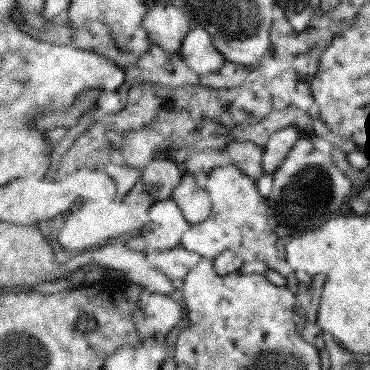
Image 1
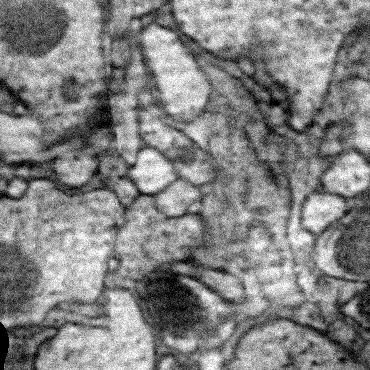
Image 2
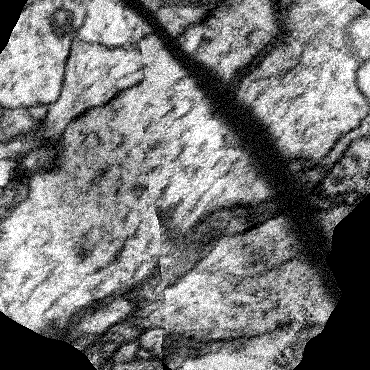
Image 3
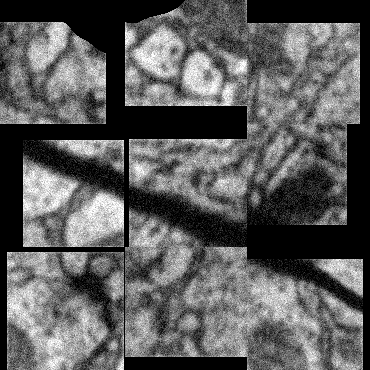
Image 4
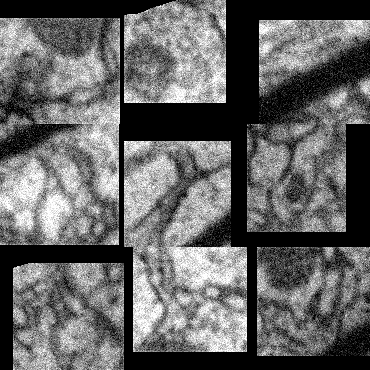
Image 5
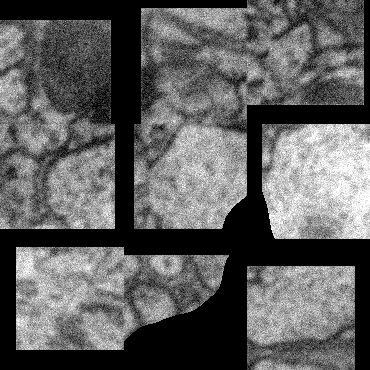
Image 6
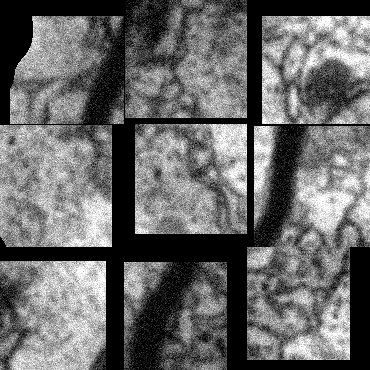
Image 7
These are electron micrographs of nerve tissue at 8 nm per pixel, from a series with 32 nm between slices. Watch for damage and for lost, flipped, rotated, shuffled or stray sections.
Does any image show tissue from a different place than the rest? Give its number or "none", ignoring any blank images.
3

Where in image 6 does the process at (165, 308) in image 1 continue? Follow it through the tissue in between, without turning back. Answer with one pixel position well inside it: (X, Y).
(164, 122)

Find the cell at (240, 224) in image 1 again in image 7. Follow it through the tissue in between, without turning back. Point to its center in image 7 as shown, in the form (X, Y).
(266, 106)

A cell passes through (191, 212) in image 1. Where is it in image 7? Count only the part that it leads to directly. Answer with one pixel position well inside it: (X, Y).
(343, 179)

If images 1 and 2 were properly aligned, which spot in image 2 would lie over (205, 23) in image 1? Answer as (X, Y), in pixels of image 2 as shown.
(352, 214)

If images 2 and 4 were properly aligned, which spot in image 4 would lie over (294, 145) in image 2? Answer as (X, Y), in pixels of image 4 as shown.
(133, 146)

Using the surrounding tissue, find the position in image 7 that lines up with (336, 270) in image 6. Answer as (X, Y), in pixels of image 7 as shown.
(70, 268)

